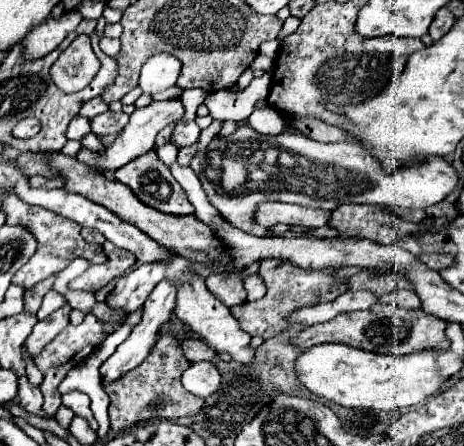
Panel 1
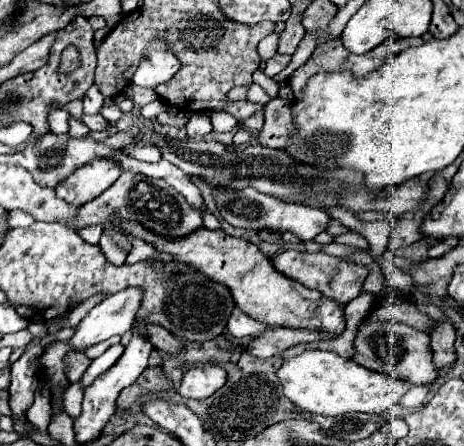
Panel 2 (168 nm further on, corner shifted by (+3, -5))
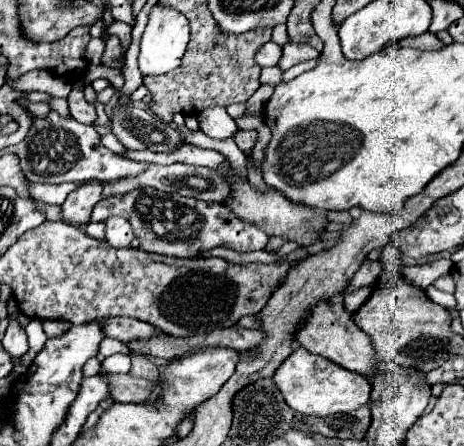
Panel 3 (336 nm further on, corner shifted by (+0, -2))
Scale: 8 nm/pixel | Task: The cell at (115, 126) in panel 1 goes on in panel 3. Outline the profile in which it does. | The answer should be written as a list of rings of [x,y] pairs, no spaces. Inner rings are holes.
[[[72,87],[70,95],[68,95],[68,105],[70,105],[70,115],[76,121],[80,121],[80,123],[94,123],[96,121],[94,105],[84,99],[84,95],[82,95],[80,89]]]

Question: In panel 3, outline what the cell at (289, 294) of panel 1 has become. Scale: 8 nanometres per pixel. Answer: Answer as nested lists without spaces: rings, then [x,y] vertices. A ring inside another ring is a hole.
[[[364,261],[362,267],[358,269],[358,273],[354,275],[354,281],[350,281],[350,289],[346,289],[346,291],[374,285],[378,281],[378,275],[380,275],[380,263],[378,261]]]

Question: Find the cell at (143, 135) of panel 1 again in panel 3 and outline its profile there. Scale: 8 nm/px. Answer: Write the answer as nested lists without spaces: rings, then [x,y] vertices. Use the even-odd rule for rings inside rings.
[[[100,181],[84,183],[82,189],[76,189],[64,201],[62,221],[72,223],[72,225],[88,225],[90,213],[94,209],[94,205],[100,201],[100,197],[102,197],[102,183]]]

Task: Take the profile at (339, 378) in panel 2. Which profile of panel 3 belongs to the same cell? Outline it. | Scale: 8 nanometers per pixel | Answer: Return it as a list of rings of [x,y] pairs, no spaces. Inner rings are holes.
[[[298,347],[274,373],[274,385],[280,389],[284,401],[298,413],[310,417],[328,417],[334,413],[350,413],[366,403],[370,403],[372,385],[366,377],[350,373],[340,365],[334,365],[330,359],[314,355],[304,347]]]

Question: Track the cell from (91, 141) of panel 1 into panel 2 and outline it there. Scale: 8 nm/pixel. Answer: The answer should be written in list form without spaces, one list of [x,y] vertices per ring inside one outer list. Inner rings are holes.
[[[69,118],[69,134],[73,138],[85,138],[89,134],[89,128],[81,122],[81,120],[75,120],[75,118]]]

